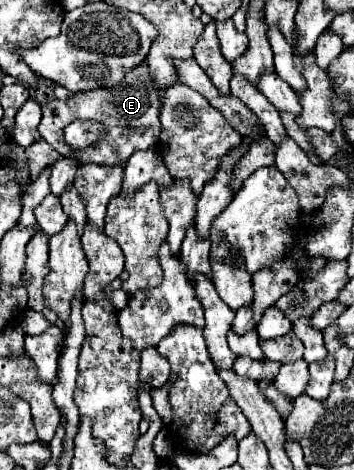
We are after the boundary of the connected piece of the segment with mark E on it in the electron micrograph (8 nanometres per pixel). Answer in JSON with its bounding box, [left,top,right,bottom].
[39,61,161,165]

